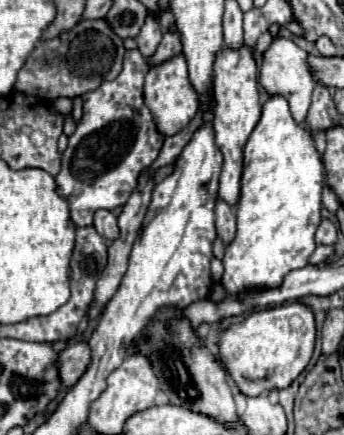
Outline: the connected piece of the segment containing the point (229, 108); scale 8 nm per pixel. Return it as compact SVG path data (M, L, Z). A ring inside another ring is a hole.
M228 45L216 57L214 63L214 99L216 99L216 113L214 113L214 131L216 131L216 145L224 155L224 165L220 173L220 189L218 195L236 205L240 197L240 175L242 175L242 149L260 121L260 99L258 99L258 81L256 81L256 59L250 47L242 45L240 49L232 49Z

